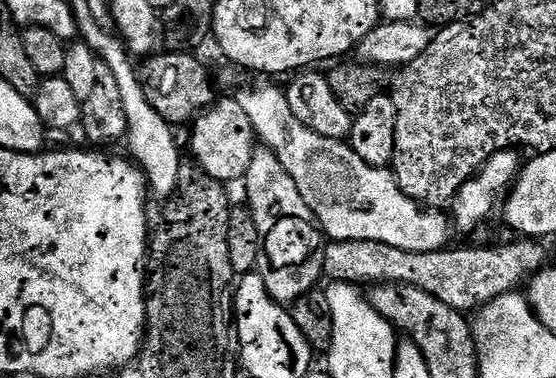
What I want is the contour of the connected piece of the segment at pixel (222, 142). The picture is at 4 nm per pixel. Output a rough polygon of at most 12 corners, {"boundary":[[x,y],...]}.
{"boundary":[[220,97],[195,119],[191,154],[242,183],[257,149],[245,108]]}

